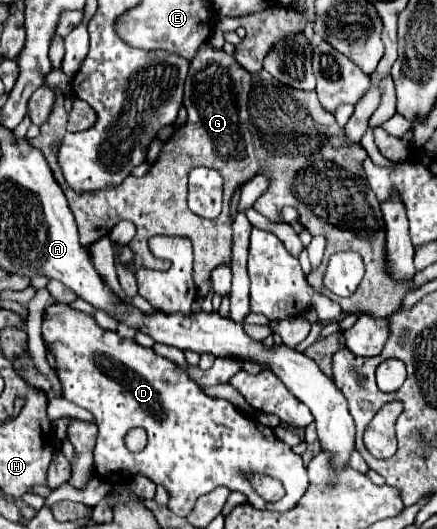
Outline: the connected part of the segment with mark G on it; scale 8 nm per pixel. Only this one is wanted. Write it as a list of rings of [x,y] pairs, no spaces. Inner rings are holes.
[[[201,44],[185,80],[183,104],[187,108],[187,122],[163,144],[157,162],[143,178],[125,178],[121,186],[95,192],[75,192],[67,186],[59,170],[57,152],[67,132],[67,112],[63,108],[63,92],[59,88],[53,88],[53,92],[53,110],[41,124],[41,134],[29,144],[43,150],[57,184],[69,200],[83,246],[91,246],[107,236],[117,222],[131,220],[137,226],[137,234],[129,242],[133,260],[127,262],[127,268],[167,270],[171,262],[151,254],[147,246],[149,238],[159,234],[189,238],[195,254],[195,286],[205,298],[211,290],[211,272],[221,264],[231,264],[231,196],[235,188],[249,182],[253,176],[263,174],[269,178],[269,188],[255,200],[253,208],[277,222],[279,210],[283,206],[293,206],[299,212],[299,222],[311,236],[325,236],[325,258],[319,268],[307,276],[308,283],[326,295],[323,277],[330,256],[353,250],[363,256],[365,276],[353,295],[338,302],[343,312],[365,310],[371,316],[391,316],[399,310],[399,302],[409,292],[411,282],[399,286],[383,274],[383,216],[363,172],[363,158],[367,152],[361,144],[349,142],[345,130],[335,122],[335,116],[319,104],[315,92],[283,86],[283,82],[277,82],[267,72],[249,74],[247,70],[241,70],[233,56]],[[195,166],[215,168],[225,180],[223,212],[215,220],[199,218],[187,208],[187,176]]]

